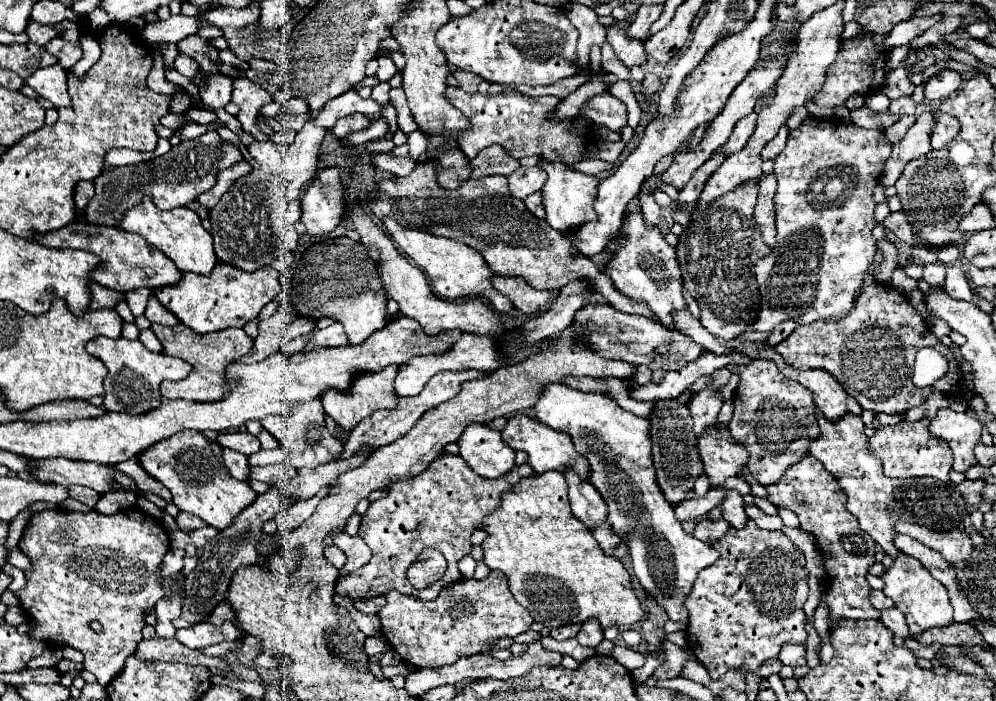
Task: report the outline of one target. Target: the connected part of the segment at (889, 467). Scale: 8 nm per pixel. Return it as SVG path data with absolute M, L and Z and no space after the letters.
M928 419L922 421L902 421L898 425L880 425L874 435L868 439L870 451L874 451L882 459L884 475L886 477L936 477L938 481L946 483L950 465L952 465L952 455L948 453L948 445L940 441L938 437L932 437L928 431Z

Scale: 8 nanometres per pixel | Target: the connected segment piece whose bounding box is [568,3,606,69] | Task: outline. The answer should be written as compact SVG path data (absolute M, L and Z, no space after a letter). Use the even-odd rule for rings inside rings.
M570 3L568 5L568 19L580 31L580 39L578 39L578 67L582 69L590 61L590 57L588 57L590 47L604 43L606 27L598 23L598 15L594 13L594 9L584 7L580 3Z

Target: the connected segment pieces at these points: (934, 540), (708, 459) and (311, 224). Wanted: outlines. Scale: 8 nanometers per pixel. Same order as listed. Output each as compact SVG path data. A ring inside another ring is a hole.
M898 521L894 525L894 529L898 533L910 535L910 537L918 539L920 543L936 549L938 553L942 553L942 557L948 563L966 561L972 553L972 539L970 539L966 529L936 531L936 529L928 529L928 527L922 527L918 523L908 523L908 521Z
M718 421L698 437L698 451L710 485L720 485L728 477L738 477L740 467L748 463L744 445L734 441L728 427L722 427Z
M338 167L324 169L302 195L302 223L310 237L332 233L344 215L344 183Z

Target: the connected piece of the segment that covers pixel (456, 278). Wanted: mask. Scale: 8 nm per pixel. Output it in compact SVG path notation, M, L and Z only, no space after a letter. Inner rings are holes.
M388 217L382 223L388 229L394 243L430 277L434 291L442 299L452 301L454 295L456 297L460 297L460 295L478 295L478 297L488 299L490 305L498 313L508 313L512 309L512 303L504 295L496 293L496 289L492 289L490 277L494 277L494 275L490 273L488 267L484 267L484 259L476 253L476 249L472 249L468 245L462 245L460 241L452 241L452 239L436 237L436 235L430 235L430 233L424 233L424 231L418 231L418 229L402 227L400 223L396 223L394 219L388 219Z

